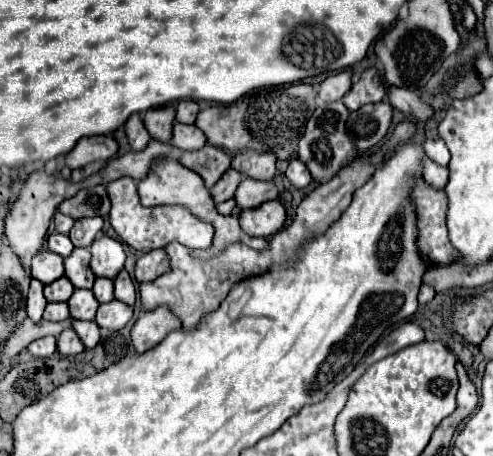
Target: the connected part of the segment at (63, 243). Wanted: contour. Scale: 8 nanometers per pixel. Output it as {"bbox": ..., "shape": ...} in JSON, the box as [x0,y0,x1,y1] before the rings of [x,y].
{"bbox":[46,233,74,257],"shape":[[[52,233],[52,235],[48,237],[46,245],[48,245],[50,251],[54,251],[54,253],[58,253],[58,255],[62,255],[62,257],[68,257],[68,255],[72,253],[72,249],[74,249],[72,241],[68,239],[68,235],[62,235],[62,233]]]}

